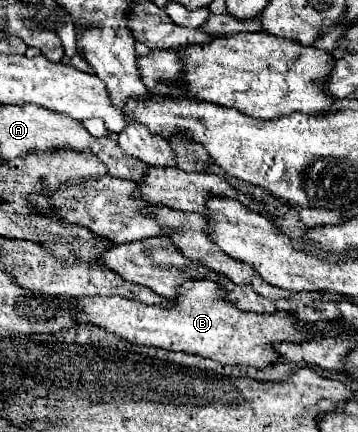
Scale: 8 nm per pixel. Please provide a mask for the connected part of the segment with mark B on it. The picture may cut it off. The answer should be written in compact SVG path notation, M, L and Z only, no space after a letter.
M186 281L180 285L174 305L146 305L126 297L78 297L74 307L82 317L130 343L152 345L170 351L192 353L200 357L214 359L226 365L250 365L264 369L278 361L278 353L272 349L274 343L292 341L298 343L306 339L306 333L300 333L298 321L284 313L246 313L222 301L220 289L212 281Z

